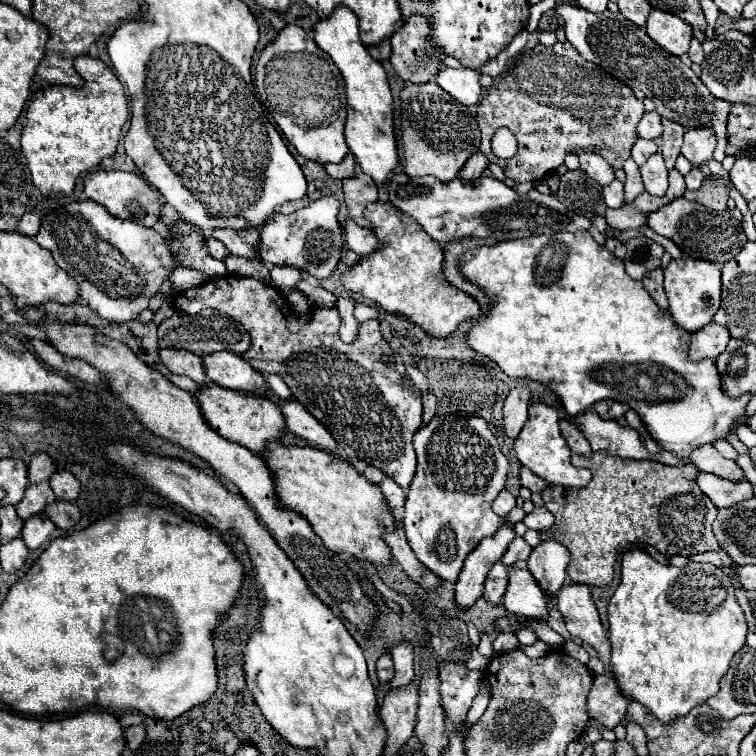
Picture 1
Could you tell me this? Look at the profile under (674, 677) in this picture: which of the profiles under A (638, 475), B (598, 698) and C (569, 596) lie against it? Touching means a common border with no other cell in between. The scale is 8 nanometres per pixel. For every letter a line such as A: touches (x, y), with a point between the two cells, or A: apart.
A: touches (630, 547)
B: touches (617, 687)
C: touches (610, 649)

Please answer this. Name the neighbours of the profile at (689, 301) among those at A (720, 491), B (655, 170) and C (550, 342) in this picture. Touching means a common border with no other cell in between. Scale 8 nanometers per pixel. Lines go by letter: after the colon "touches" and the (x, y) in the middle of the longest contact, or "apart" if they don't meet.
A: apart
B: apart
C: touches (676, 324)

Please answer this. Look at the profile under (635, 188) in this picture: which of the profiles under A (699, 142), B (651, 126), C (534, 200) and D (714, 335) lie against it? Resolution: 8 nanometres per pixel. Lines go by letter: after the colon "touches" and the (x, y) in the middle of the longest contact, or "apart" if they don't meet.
A: apart
B: apart
C: apart
D: apart

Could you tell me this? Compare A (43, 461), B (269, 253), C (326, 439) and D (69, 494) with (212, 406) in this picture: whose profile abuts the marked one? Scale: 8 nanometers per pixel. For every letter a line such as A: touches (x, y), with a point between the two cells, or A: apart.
A: apart
B: apart
C: touches (281, 413)
D: apart

